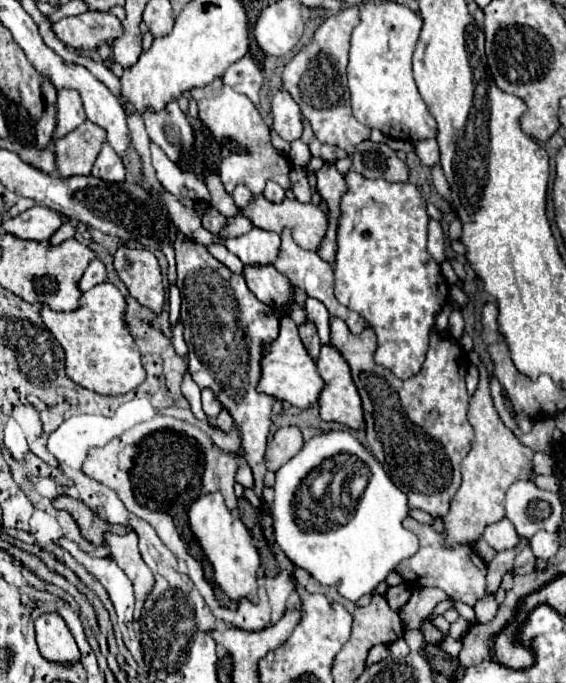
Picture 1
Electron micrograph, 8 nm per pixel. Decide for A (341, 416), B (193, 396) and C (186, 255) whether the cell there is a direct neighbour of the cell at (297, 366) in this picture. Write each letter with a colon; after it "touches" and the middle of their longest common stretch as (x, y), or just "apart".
A: touches (322, 380)
B: apart
C: touches (261, 362)

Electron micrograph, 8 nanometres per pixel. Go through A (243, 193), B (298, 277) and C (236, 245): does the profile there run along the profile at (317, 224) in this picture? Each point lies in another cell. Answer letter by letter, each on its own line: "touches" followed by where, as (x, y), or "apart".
A: touches (249, 204)
B: touches (296, 242)
C: touches (267, 230)

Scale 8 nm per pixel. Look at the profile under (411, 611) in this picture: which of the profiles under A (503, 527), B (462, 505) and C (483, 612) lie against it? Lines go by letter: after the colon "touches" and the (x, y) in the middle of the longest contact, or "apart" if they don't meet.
A: apart
B: apart
C: apart

